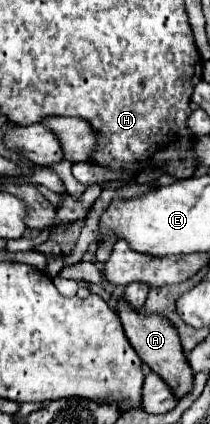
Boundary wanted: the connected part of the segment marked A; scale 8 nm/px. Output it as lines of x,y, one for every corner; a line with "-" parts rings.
119,300
119,318
121,324
125,328
125,334
131,342
131,346
135,348
135,352
139,354
139,358
155,372
159,374
165,384
169,384
169,388
173,390
175,398
181,400
185,394
189,394
193,390
193,370
183,354
181,342
179,342
179,334
177,330
163,318
163,316
147,316
141,312
135,312
125,300

